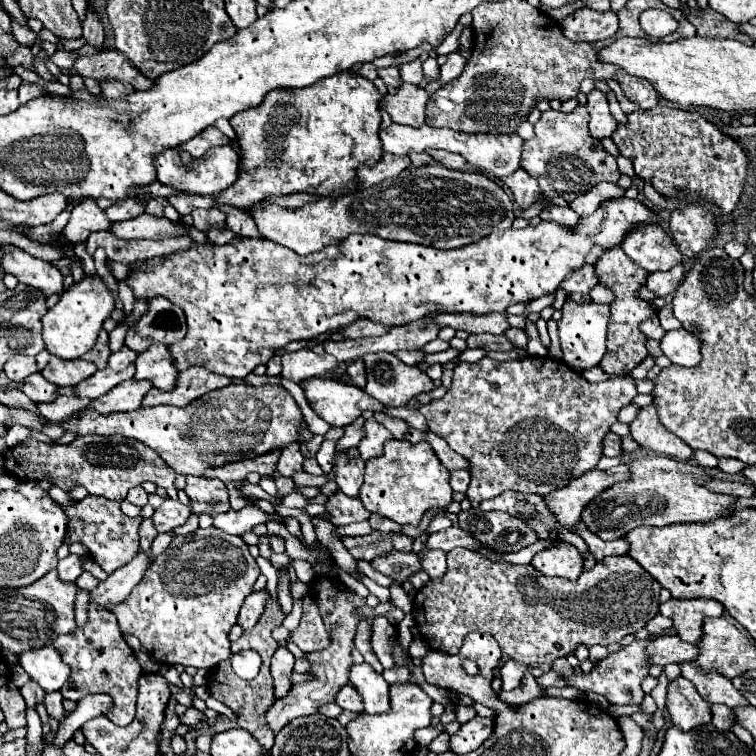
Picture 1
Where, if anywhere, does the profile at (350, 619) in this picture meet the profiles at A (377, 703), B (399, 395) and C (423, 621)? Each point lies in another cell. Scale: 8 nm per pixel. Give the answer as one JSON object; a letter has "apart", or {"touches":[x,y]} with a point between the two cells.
{"A":{"touches":[347,672]},"B":"apart","C":"apart"}

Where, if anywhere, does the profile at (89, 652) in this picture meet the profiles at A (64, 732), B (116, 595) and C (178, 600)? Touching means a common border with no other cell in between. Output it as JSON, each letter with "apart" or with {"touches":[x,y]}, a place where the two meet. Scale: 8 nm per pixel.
{"A":{"touches":[100,693]},"B":{"touches":[99,604]},"C":{"touches":[116,621]}}

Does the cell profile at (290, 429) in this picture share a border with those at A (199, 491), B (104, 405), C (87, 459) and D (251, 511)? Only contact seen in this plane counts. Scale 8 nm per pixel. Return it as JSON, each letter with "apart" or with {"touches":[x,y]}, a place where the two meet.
{"A":{"touches":[194,475]},"B":{"touches":[112,413]},"C":{"touches":[136,440]},"D":"apart"}

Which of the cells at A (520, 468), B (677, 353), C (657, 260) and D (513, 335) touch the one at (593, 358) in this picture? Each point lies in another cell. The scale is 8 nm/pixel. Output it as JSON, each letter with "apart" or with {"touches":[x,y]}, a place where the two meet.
{"A":{"touches":[566,363]},"B":"apart","C":"apart","D":"apart"}

